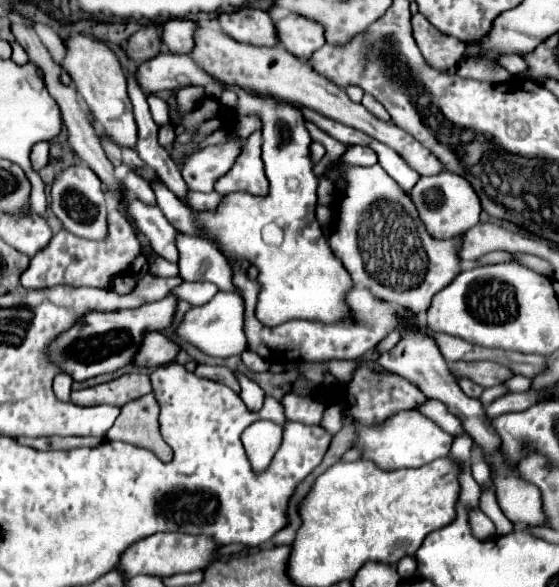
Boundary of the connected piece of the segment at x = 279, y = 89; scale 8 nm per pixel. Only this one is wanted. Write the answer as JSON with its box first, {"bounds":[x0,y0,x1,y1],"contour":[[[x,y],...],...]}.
{"bounds":[191,28,443,176],"contour":[[[199,28],[197,46],[193,48],[191,56],[201,68],[209,70],[213,76],[217,76],[219,80],[231,86],[239,86],[245,90],[267,90],[265,94],[277,94],[279,98],[301,102],[303,106],[309,106],[311,110],[317,110],[327,118],[363,130],[365,134],[377,138],[379,142],[393,146],[393,150],[397,150],[405,160],[409,160],[409,166],[413,166],[413,170],[417,170],[421,176],[433,176],[443,170],[441,162],[437,162],[437,158],[433,158],[433,154],[429,154],[429,150],[425,150],[425,146],[421,146],[415,138],[409,138],[405,130],[397,128],[393,122],[381,122],[379,118],[373,118],[373,114],[369,114],[363,104],[351,102],[345,90],[331,84],[327,78],[321,78],[317,72],[313,72],[309,64],[297,60],[283,46],[273,46],[273,48],[249,46],[249,44],[235,42],[233,38],[229,38],[219,30]]]}

